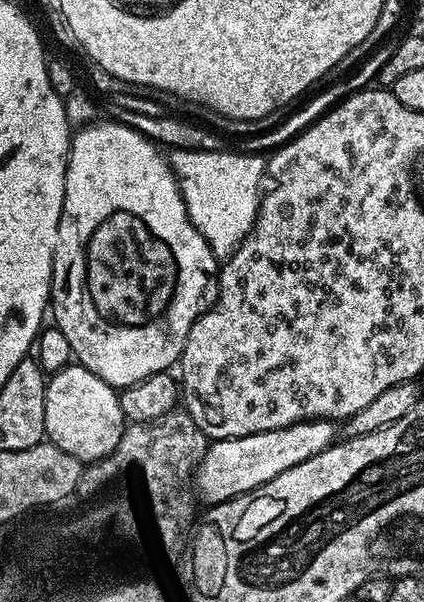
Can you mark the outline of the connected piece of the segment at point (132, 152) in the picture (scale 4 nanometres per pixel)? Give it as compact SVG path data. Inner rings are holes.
M96 120L86 126L80 126L72 133L71 152L67 155L67 171L65 172L65 200L61 208L61 220L57 228L57 244L53 256L53 272L51 273L51 300L49 314L53 325L65 336L69 336L69 348L74 361L78 365L89 368L93 376L105 380L105 384L116 388L132 386L154 374L170 371L183 356L185 340L198 320L201 307L204 305L203 293L207 285L212 285L217 274L217 259L209 248L205 236L193 228L189 220L189 212L185 208L185 200L179 191L179 182L171 170L168 155L144 134L138 134L133 128L123 126L120 122Z

